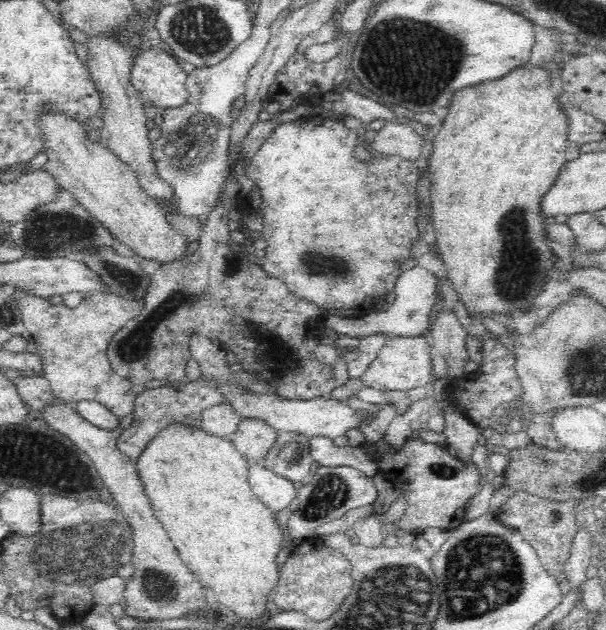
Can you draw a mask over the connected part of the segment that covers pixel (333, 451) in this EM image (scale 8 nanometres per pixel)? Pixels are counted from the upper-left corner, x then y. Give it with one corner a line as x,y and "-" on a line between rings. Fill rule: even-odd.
325,436
310,437
310,455
315,466
335,468
350,466
373,477
377,472
377,462
361,451
359,444
336,446
333,439

